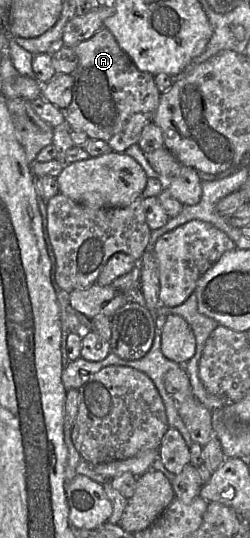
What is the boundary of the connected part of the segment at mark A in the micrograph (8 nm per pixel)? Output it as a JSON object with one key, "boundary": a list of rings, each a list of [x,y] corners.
{"boundary":[[[105,27],[71,49],[78,57],[78,64],[70,74],[73,77],[72,101],[63,110],[65,121],[72,131],[84,132],[90,139],[103,140],[112,152],[123,153],[128,147],[138,143],[143,128],[153,122],[161,96],[154,76],[140,71],[120,48],[114,35]]]}

